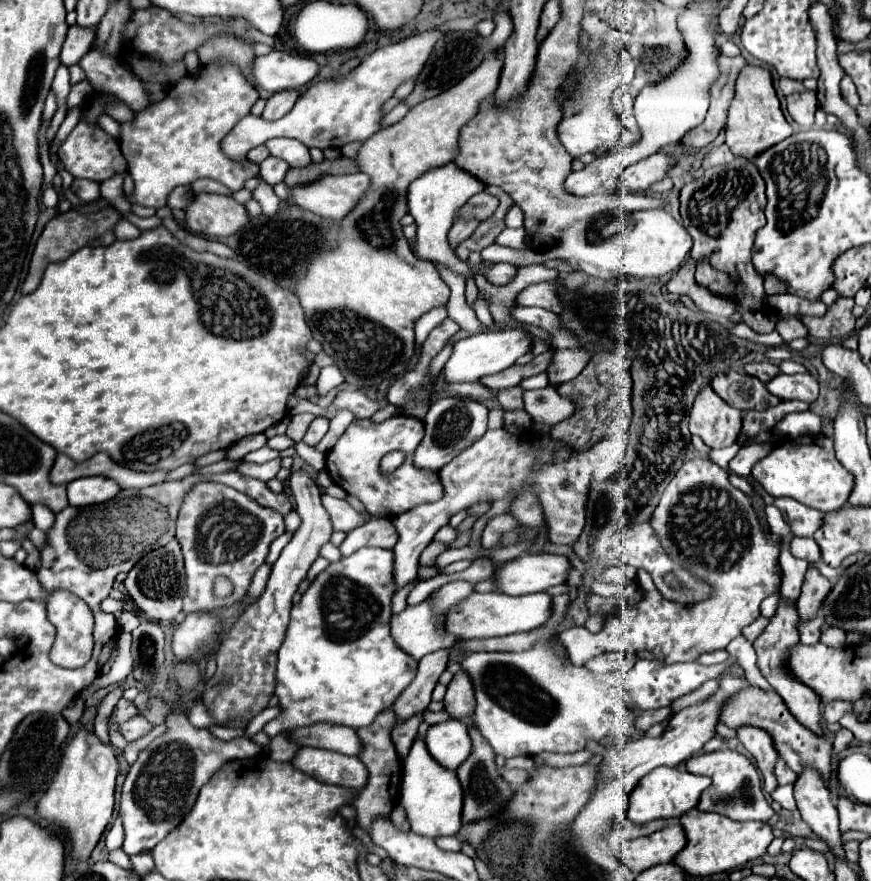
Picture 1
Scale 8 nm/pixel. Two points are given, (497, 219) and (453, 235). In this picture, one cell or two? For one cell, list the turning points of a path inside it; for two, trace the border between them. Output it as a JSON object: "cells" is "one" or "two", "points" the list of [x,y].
{"cells":"two","points":[[454,249],[459,247],[460,242],[463,242],[464,240],[470,238],[470,236],[476,231],[476,228],[480,225],[480,221]]}

